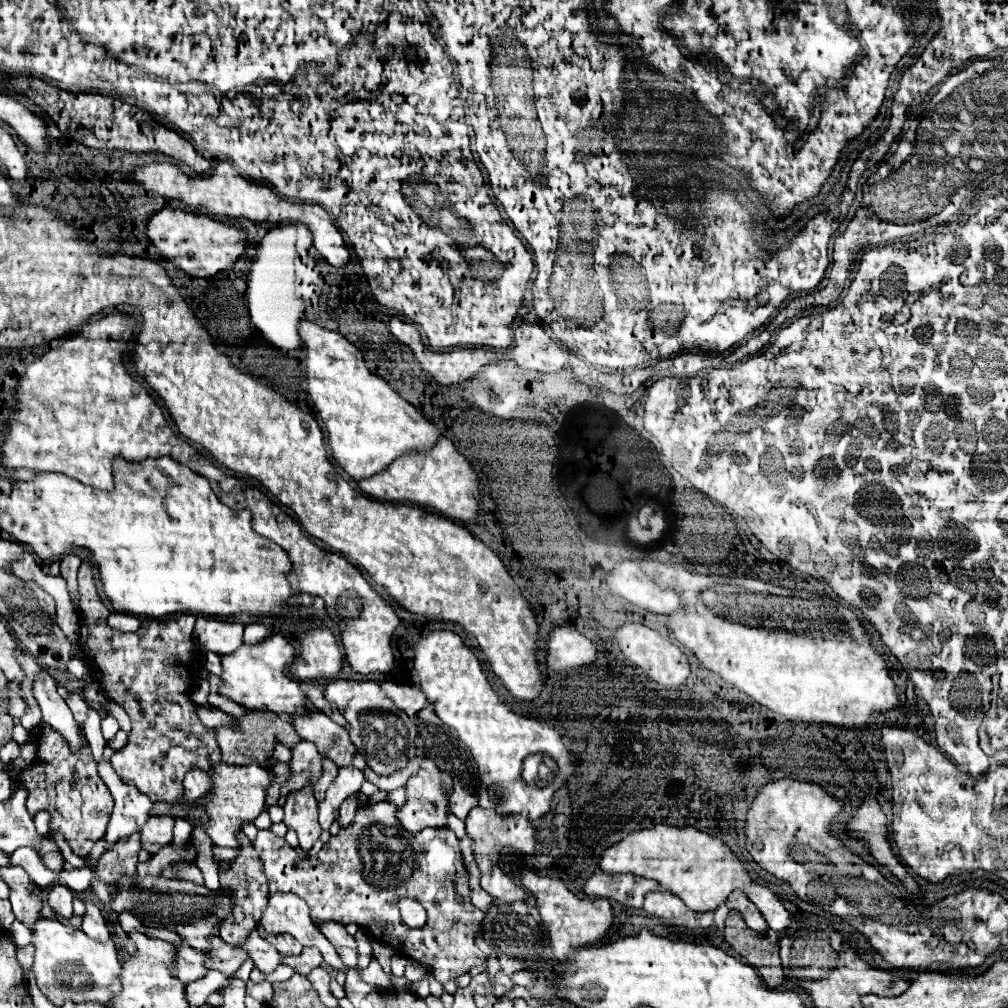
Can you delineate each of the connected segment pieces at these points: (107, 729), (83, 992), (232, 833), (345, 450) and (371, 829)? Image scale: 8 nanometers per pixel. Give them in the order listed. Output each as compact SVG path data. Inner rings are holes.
M106 716L106 718L102 718L102 734L104 734L104 738L106 740L110 740L116 732L118 732L118 722L112 718L112 716Z
M42 918L34 926L32 944L36 948L32 970L36 974L38 988L48 996L48 1000L54 1006L62 1006L68 1000L72 1000L72 1002L88 1002L88 1000L92 1000L92 1002L98 1002L102 1006L110 1006L110 996L114 996L114 992L122 990L122 984L118 980L118 976L122 972L122 964L116 958L116 948L114 948L112 940L108 940L108 942L96 942L96 940L88 938L78 928L70 928L70 926L62 924L62 922L58 922L58 920L46 920L46 918Z
M226 762L214 764L212 780L212 798L206 804L208 810L208 826L206 832L218 846L238 846L236 834L240 832L242 824L254 822L260 812L266 810L266 794L272 784L274 774L268 768L262 768L258 764L248 764L248 766L232 766Z
M304 320L302 340L308 352L308 394L328 430L332 456L354 480L384 472L400 454L428 452L442 436L418 408L394 392L384 378L366 368L362 350L344 336Z
M390 800L358 810L352 824L348 828L342 828L336 836L332 836L330 842L324 844L322 850L312 858L300 858L298 852L290 848L284 838L278 838L270 830L258 832L254 840L254 848L258 850L258 856L264 862L270 894L294 892L310 906L310 914L318 926L324 922L340 922L340 924L352 922L366 928L366 932L372 934L374 938L384 940L394 950L406 948L406 958L412 958L418 964L432 968L434 978L446 984L448 980L454 980L460 974L466 974L472 966L480 966L486 962L484 952L476 948L476 942L474 942L482 934L486 914L470 902L470 888L462 884L462 882L468 882L468 872L462 862L460 846L458 846L458 870L444 870L444 856L438 856L442 848L440 832L432 830L430 834L428 832L410 834L406 832L406 828L402 828L402 824L398 824L396 812L398 812L398 806ZM402 896L412 896L426 908L428 922L424 928L414 930L402 922L400 910L398 910L398 900Z

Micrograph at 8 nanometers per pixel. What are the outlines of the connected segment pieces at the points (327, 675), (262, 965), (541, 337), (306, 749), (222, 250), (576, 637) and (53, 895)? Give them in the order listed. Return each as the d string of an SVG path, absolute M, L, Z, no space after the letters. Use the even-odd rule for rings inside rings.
M316 628L304 634L300 640L300 650L290 674L300 680L332 680L342 672L344 654L336 636L328 628Z
M256 930L248 936L248 940L242 944L242 948L246 948L246 952L254 960L256 968L260 968L264 974L272 974L276 970L276 966L282 964L280 952L266 938L262 938Z
M522 323L514 332L512 360L524 370L558 372L568 362L568 352L562 350L538 324Z
M300 742L292 748L290 768L292 768L292 774L282 784L282 794L280 794L280 800L278 800L280 806L286 800L286 792L300 790L300 788L304 788L304 786L313 783L322 776L322 754L316 752L314 744Z
M168 206L148 218L146 236L166 260L172 258L178 268L198 278L214 276L220 270L232 268L234 262L244 254L246 246L246 236L238 228L220 224L204 214L190 214L182 210L172 210Z
M554 626L546 642L546 668L566 670L596 660L594 644L572 626Z
M54 884L54 886L50 888L48 902L50 902L50 906L52 906L52 910L54 910L54 914L56 914L58 918L66 918L66 920L70 920L70 918L74 916L72 900L74 900L74 896L72 896L70 888L60 886L60 884Z

